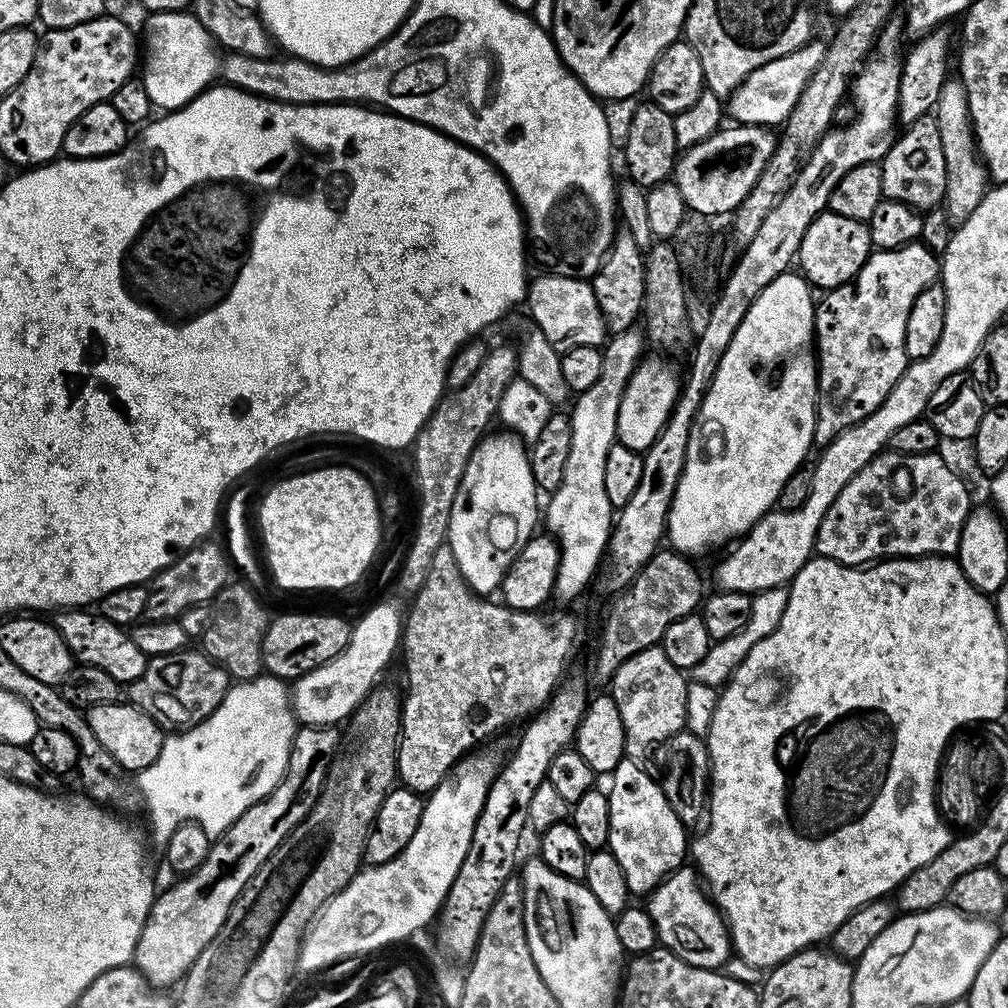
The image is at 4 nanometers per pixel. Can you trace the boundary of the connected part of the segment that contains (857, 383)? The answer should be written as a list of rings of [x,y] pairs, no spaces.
[[[917,242],[901,248],[881,248],[873,251],[867,262],[849,284],[823,293],[824,301],[816,304],[816,331],[814,347],[818,357],[816,373],[816,421],[814,441],[826,446],[835,436],[842,434],[850,426],[862,422],[894,390],[898,378],[910,361],[906,354],[906,318],[910,318],[910,306],[914,298],[922,294],[930,285],[937,283],[940,275],[940,260],[925,244]]]

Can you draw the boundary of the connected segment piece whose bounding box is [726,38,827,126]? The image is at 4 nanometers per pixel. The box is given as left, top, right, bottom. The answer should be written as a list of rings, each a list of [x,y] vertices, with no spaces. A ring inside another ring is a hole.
[[[814,38],[789,55],[772,59],[765,66],[752,71],[727,97],[727,117],[733,123],[781,125],[791,114],[814,70],[821,64],[826,48],[827,43],[823,39],[820,41],[819,38]]]

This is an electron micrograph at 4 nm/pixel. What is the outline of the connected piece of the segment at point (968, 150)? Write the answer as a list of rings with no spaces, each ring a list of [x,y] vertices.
[[[949,76],[943,83],[942,91],[934,109],[936,128],[942,141],[943,160],[946,162],[946,190],[944,191],[944,209],[949,221],[959,226],[970,218],[978,202],[987,192],[990,177],[983,161],[976,151],[975,132],[969,116],[969,102],[965,84],[958,76]]]

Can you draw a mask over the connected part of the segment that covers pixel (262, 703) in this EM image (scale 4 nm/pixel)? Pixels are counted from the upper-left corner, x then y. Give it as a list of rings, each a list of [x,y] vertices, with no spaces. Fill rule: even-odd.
[[[261,674],[255,680],[233,683],[210,718],[181,734],[169,735],[158,758],[137,773],[155,840],[169,843],[178,826],[189,822],[202,826],[206,836],[221,836],[250,806],[280,785],[297,727],[285,681]]]

